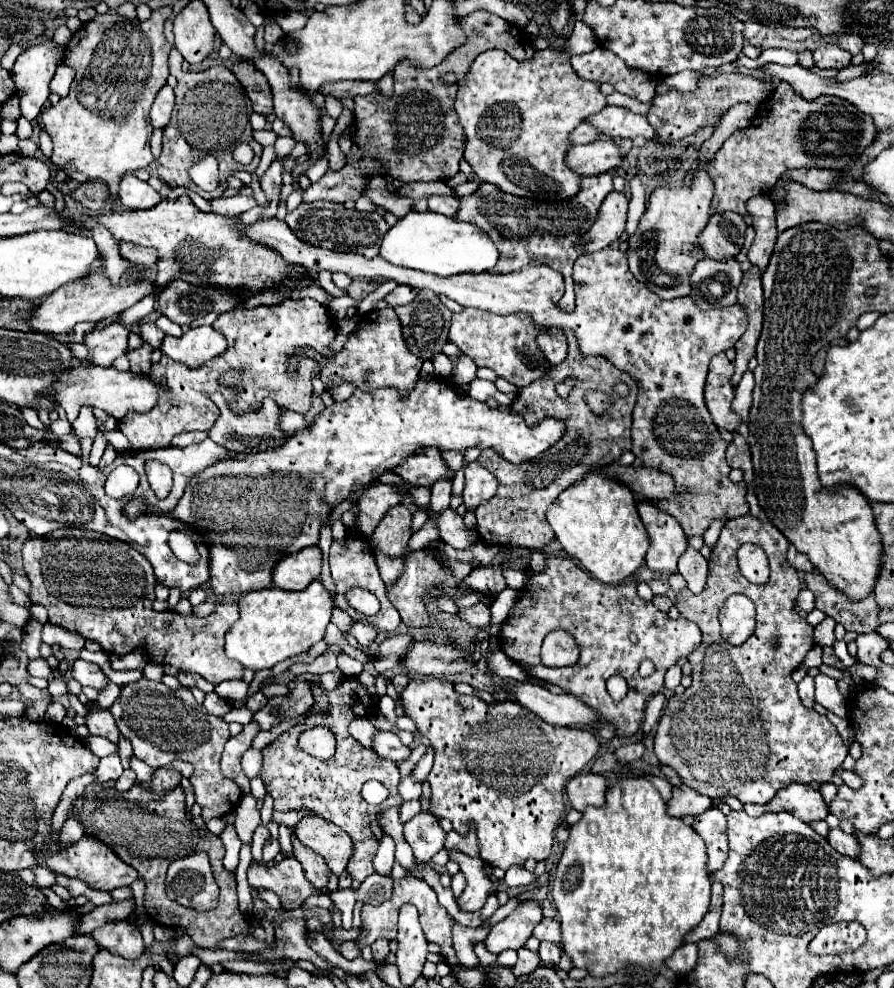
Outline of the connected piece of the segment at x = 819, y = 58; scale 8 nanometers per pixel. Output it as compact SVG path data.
M827 43L817 51L813 51L813 59L815 59L815 65L821 69L829 69L829 67L843 69L851 63L851 53L845 53L845 49L841 49L835 43Z

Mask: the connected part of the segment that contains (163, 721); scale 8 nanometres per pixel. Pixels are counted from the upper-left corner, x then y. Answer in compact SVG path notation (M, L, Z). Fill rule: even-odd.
M139 679L135 683L123 685L119 699L109 707L113 713L119 733L131 741L135 755L151 767L169 765L175 759L193 765L194 772L189 778L193 787L195 801L201 805L203 821L227 815L239 801L239 787L223 777L219 769L219 759L223 745L227 743L229 727L221 717L213 717L203 705L195 701L189 689L181 687L177 691L167 689L163 683Z

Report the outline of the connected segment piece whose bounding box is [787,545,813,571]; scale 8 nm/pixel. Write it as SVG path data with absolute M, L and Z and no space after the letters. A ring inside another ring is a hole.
M789 545L787 559L789 559L789 563L791 563L795 569L799 569L799 571L813 571L813 563L809 561L809 557L805 557L803 553L797 553L797 549L793 549L793 545Z

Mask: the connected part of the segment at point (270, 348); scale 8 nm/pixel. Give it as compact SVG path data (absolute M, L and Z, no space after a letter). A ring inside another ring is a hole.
M301 299L301 301L283 301L281 305L275 307L257 307L257 309L249 309L249 311L229 311L223 313L213 327L227 337L227 349L225 353L221 353L219 357L213 357L213 361L207 361L201 369L187 369L185 365L163 357L159 363L153 363L153 371L151 377L159 379L159 377L167 377L167 387L169 391L161 393L159 403L149 411L149 413L127 413L121 421L119 421L119 430L131 443L131 449L159 449L171 443L171 439L183 431L209 431L213 427L213 423L219 417L219 407L209 399L211 393L221 393L229 405L229 409L237 415L247 413L249 409L259 409L265 397L271 397L275 403L279 403L279 407L289 409L289 411L299 411L299 413L307 413L311 407L311 397L313 397L313 389L309 387L307 381L312 381L314 375L320 375L320 366L314 359L301 359L299 361L299 375L297 379L291 379L285 371L285 359L297 349L297 347L313 347L315 351L321 351L321 355L325 359L335 357L335 351L331 349L331 343L337 337L335 331L335 319L331 317L329 309L319 305L313 299Z

